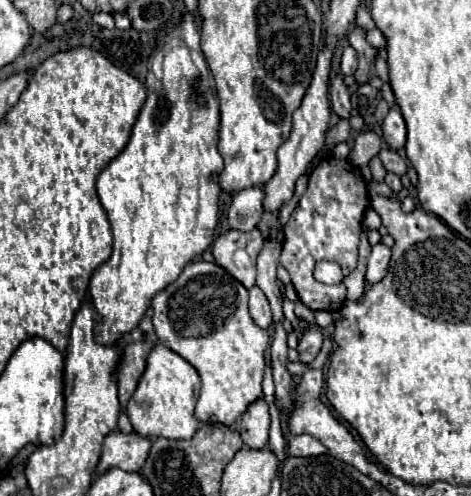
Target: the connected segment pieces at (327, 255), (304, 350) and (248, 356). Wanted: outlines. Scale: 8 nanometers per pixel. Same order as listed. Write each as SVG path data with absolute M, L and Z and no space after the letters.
M327 156L311 172L309 186L285 226L285 240L279 256L279 264L289 272L297 296L307 308L335 312L345 304L347 296L345 284L343 282L333 286L321 284L313 278L313 268L321 260L333 260L343 268L345 276L349 276L355 270L361 218L367 204L369 204L367 182L361 178L359 168L349 164L347 160Z
M311 328L305 330L301 340L299 340L299 346L297 346L299 360L305 362L305 364L313 362L315 356L319 354L319 350L321 350L321 344L323 344L323 334L319 330L311 330Z
M195 260L195 262L191 262L191 264L185 266L185 270L181 272L181 276L179 276L173 284L169 284L163 292L159 292L159 294L153 298L153 304L151 304L151 306L153 306L153 326L155 326L155 332L157 332L157 336L159 336L159 342L161 342L163 346L171 348L173 352L177 352L179 356L183 356L189 364L193 364L193 366L197 368L199 376L201 376L201 396L199 396L199 400L197 400L197 410L195 410L197 420L201 420L201 422L221 422L221 424L225 424L225 426L233 426L233 422L237 420L237 416L241 416L251 402L255 402L255 400L259 400L259 398L263 396L261 382L263 382L263 372L265 372L265 350L269 348L269 334L267 334L267 330L261 330L259 326L255 326L255 322L253 322L251 316L249 316L249 308L247 308L247 288L245 288L241 282L237 282L237 280L235 280L225 268L221 268L219 264L215 264L215 262L205 262L205 260Z

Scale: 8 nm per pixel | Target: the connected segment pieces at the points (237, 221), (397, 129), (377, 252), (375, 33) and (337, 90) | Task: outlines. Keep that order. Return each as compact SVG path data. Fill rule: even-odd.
M251 186L233 196L233 204L229 208L229 224L235 230L253 230L261 220L263 208L263 186Z
M391 108L387 118L383 120L383 138L393 150L401 150L405 146L405 120L397 108Z
M375 244L369 256L369 264L367 264L367 282L375 284L379 280L385 278L387 270L389 270L389 260L391 260L391 248L387 248L385 244Z
M373 28L373 30L367 32L367 42L369 42L373 48L385 48L385 46L387 46L387 40L385 40L385 36L381 34L379 28Z
M335 76L331 80L331 108L337 116L341 118L349 118L349 112L351 112L351 102L349 102L349 92L347 92L347 86L343 82L343 76Z

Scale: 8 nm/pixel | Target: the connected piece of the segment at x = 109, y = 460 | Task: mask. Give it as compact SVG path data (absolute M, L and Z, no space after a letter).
M115 430L105 436L97 474L103 474L105 470L109 470L113 466L117 466L121 470L137 472L143 468L149 448L151 448L151 438L145 438L137 432L125 434L121 430Z

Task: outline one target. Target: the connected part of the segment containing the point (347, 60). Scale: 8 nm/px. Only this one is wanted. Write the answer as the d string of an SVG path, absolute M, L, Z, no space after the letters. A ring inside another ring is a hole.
M345 46L341 54L341 72L343 74L355 74L357 70L357 52L353 46Z

